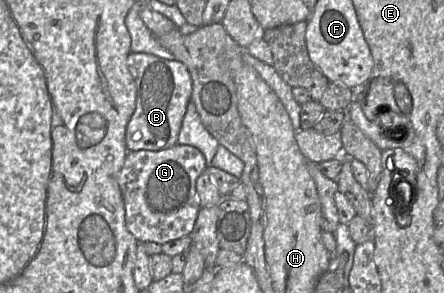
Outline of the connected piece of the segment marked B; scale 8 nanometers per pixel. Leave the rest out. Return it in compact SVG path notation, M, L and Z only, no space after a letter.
M134 52L128 55L127 66L136 82L136 106L126 128L128 151L159 151L176 145L192 94L192 79L188 69L175 59Z

